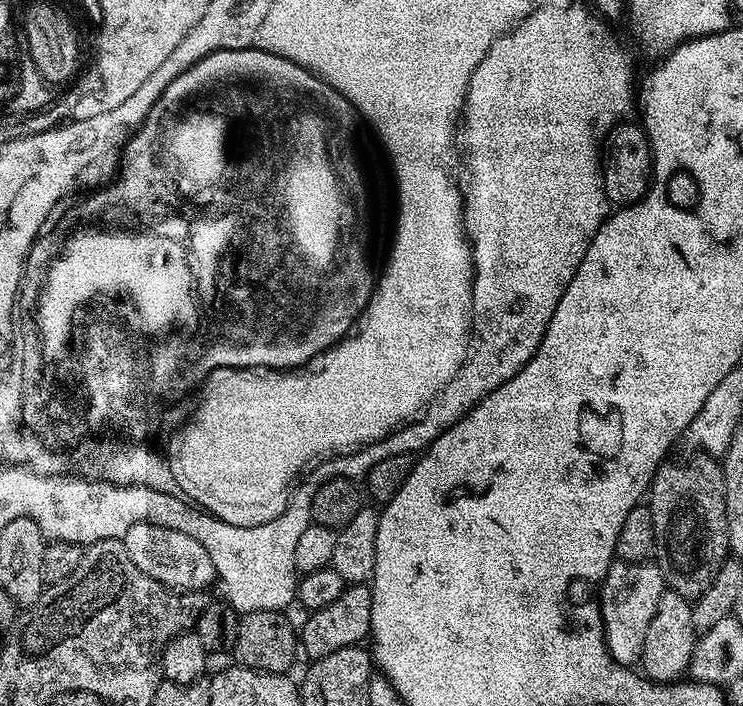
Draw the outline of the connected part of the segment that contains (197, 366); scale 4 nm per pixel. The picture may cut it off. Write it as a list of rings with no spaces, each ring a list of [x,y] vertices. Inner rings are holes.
[[[221,48],[218,52],[211,52],[197,64],[191,64],[156,97],[139,128],[129,135],[122,149],[124,173],[120,180],[119,176],[109,180],[108,192],[100,192],[96,200],[88,200],[88,204],[84,204],[84,208],[76,208],[72,216],[120,216],[120,220],[116,220],[120,228],[112,228],[112,240],[108,240],[108,244],[104,244],[104,252],[100,252],[100,256],[104,256],[100,264],[108,268],[108,280],[116,280],[116,272],[112,272],[112,268],[116,268],[116,252],[120,252],[120,328],[128,328],[128,324],[132,324],[132,328],[144,328],[140,336],[156,336],[156,344],[160,344],[156,364],[160,364],[160,368],[166,366],[164,360],[167,356],[179,356],[188,380],[200,377],[216,364],[268,364],[287,369],[297,361],[307,361],[318,350],[329,348],[353,331],[374,289],[372,239],[376,236],[372,176],[364,165],[356,120],[356,109],[326,81],[286,58],[258,49]],[[195,96],[224,97],[217,104],[192,108]],[[156,260],[160,260],[160,280],[156,280]]]

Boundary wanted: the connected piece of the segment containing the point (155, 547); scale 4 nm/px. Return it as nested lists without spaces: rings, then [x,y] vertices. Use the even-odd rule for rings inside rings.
[[[143,522],[130,526],[122,537],[128,556],[142,570],[142,574],[150,574],[158,582],[168,588],[177,590],[204,590],[211,580],[217,579],[214,562],[210,562],[210,554],[199,542],[194,542],[190,534],[182,534],[178,530],[170,530],[166,526],[145,524]]]

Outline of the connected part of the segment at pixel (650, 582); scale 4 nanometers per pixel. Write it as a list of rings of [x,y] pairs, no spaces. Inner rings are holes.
[[[617,559],[609,566],[604,583],[598,589],[598,599],[604,623],[604,641],[614,662],[636,666],[643,661],[646,630],[650,630],[650,622],[654,622],[654,614],[664,591],[664,576],[655,562],[635,564]]]

